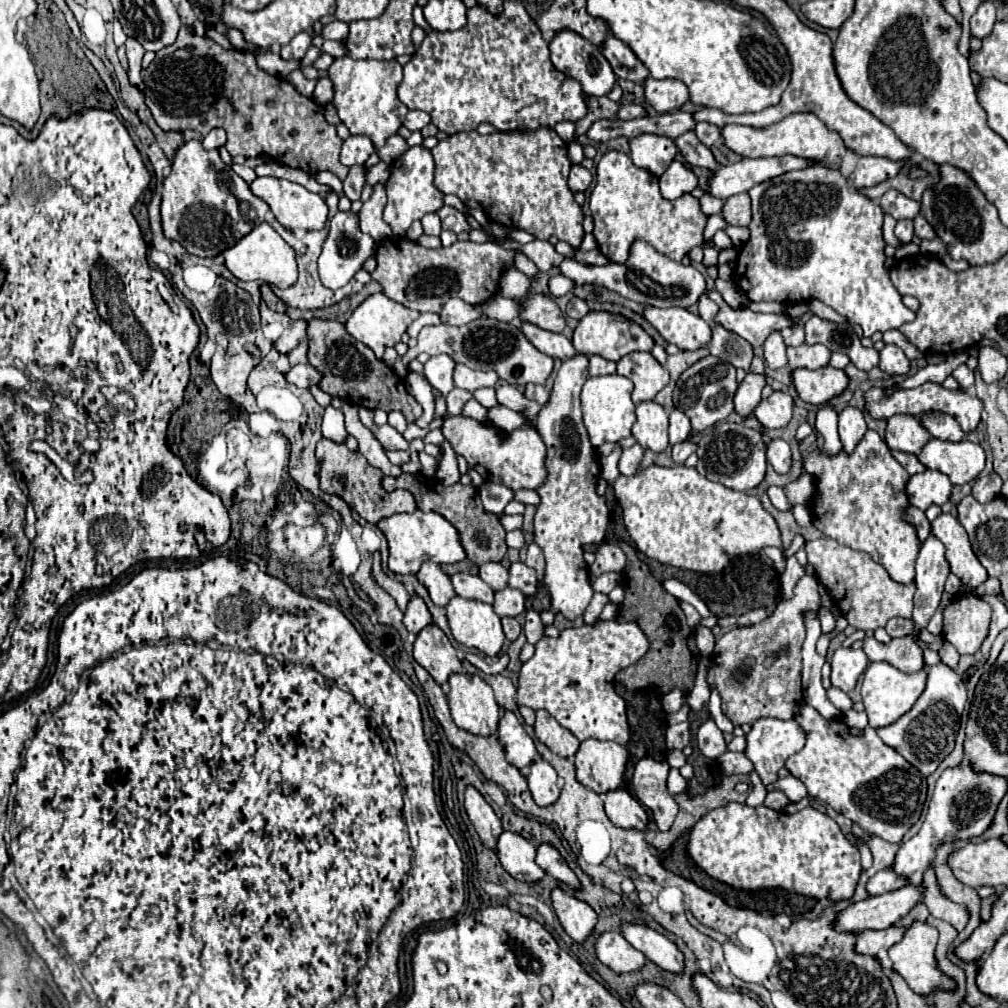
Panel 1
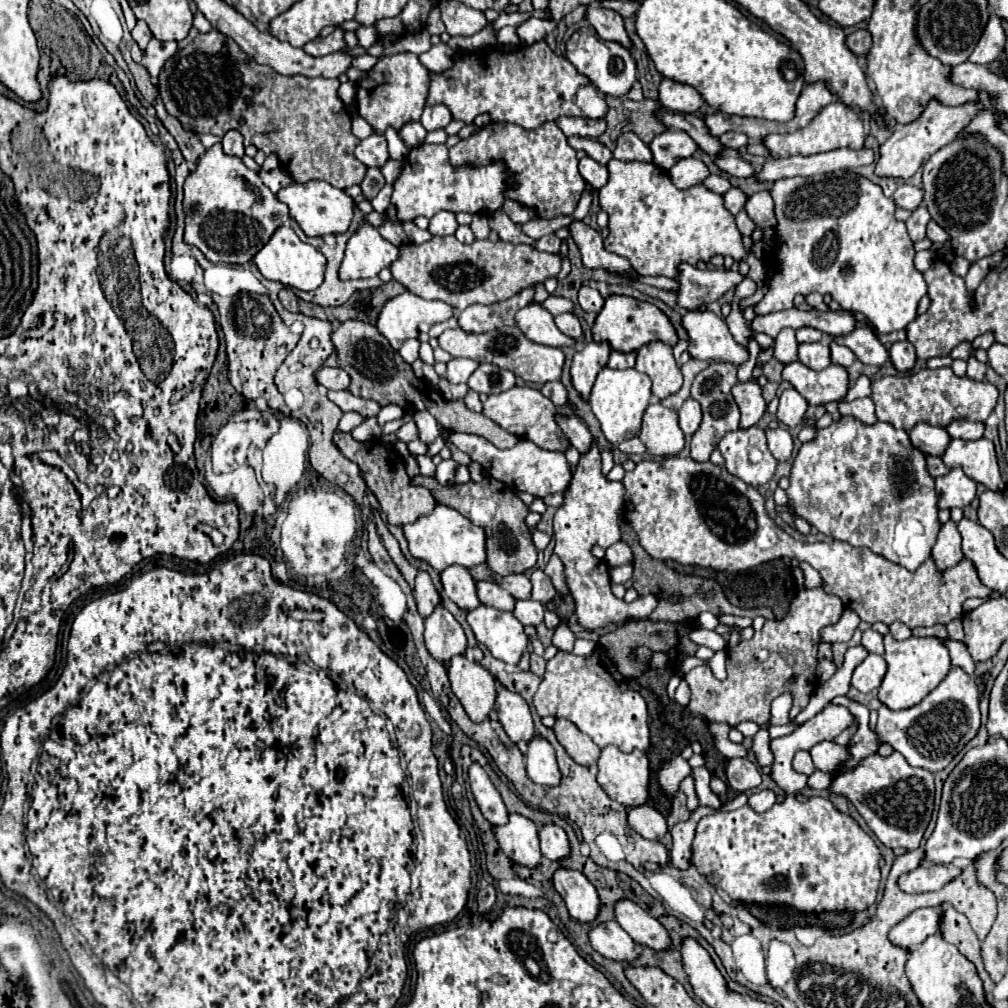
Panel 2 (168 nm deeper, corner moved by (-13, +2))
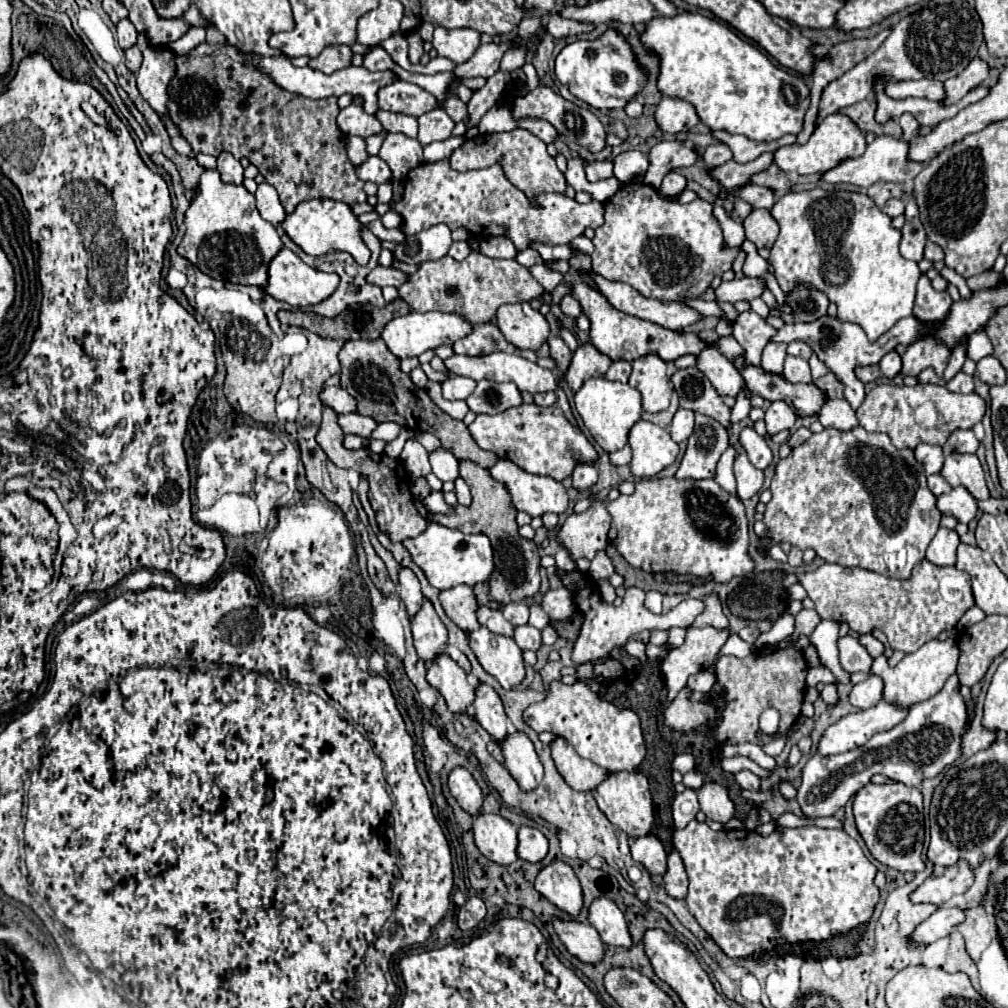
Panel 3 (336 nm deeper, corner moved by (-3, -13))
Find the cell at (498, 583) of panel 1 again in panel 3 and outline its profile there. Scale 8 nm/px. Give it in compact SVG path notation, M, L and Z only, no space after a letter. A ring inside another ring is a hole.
M524 601L504 605L504 607L502 607L502 613L504 613L504 617L506 617L512 625L516 625L516 627L518 627L518 625L526 625L526 623L528 623L528 615L530 615L528 603L524 603Z

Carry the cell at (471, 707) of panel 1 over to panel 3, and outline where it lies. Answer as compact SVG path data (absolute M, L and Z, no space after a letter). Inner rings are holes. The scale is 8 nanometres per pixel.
M440 653L430 661L426 681L440 691L454 713L464 713L474 699L474 687L468 683L466 671L446 653Z

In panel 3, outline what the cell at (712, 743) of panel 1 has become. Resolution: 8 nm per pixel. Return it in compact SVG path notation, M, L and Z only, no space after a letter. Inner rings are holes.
M742 771L736 775L736 781L740 783L742 789L748 789L748 791L760 791L760 779L750 773L750 771Z

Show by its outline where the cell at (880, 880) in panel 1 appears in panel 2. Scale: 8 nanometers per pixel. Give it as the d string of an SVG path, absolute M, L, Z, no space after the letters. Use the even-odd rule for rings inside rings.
M920 864L916 870L902 874L898 880L898 886L902 892L908 892L908 894L930 892L930 890L940 890L946 882L950 882L958 874L960 874L960 868L956 868L954 864L946 864L946 866Z

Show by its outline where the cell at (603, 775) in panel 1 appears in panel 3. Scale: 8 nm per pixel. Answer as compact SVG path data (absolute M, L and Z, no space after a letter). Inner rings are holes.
M618 771L610 773L610 777L596 789L596 803L600 811L620 827L628 837L638 839L646 837L654 823L654 807L652 807L652 793L648 779L638 771Z

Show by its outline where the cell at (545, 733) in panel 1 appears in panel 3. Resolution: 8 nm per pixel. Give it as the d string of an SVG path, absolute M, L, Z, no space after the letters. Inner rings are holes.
M562 737L552 743L552 759L564 781L576 791L594 791L610 775L604 767L582 759Z

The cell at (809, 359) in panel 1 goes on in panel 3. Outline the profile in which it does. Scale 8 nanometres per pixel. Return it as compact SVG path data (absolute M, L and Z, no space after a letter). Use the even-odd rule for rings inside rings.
M788 355L786 361L784 361L782 377L786 381L790 381L790 383L810 383L812 377L810 377L810 365L808 365L808 361L802 359L802 357Z

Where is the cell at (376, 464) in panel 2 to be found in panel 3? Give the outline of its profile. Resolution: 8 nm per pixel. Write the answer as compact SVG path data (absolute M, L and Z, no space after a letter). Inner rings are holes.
M324 407L324 419L316 437L318 445L326 451L330 461L338 467L344 469L356 469L360 475L366 475L370 481L370 503L372 509L376 511L376 521L380 531L388 533L392 541L404 541L408 537L416 537L426 529L426 519L420 515L420 511L414 505L414 495L410 493L410 477L406 475L406 469L400 459L390 459L388 455L376 455L370 449L360 449L360 451L348 451L344 447L344 433L338 425L338 413L332 407Z

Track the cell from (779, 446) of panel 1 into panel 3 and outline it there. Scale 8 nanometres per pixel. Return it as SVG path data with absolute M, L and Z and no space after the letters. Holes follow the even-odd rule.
M744 427L738 435L740 445L744 447L744 451L748 453L748 459L754 467L758 469L766 469L772 463L772 451L766 445L766 439L760 437L754 427Z

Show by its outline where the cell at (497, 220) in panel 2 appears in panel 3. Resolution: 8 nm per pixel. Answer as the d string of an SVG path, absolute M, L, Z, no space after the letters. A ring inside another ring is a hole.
M526 249L526 251L518 253L518 263L524 265L524 267L532 267L532 265L536 265L536 263L544 263L544 259L538 255L538 251Z

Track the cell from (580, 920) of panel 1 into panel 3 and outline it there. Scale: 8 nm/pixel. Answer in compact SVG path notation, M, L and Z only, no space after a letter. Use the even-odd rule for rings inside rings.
M550 861L536 877L536 891L550 903L576 917L582 909L582 889L574 869L564 861Z

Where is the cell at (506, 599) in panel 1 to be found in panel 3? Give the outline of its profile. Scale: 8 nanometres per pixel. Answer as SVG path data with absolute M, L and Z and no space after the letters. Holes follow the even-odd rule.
M522 625L522 627L516 627L514 631L514 641L518 643L520 649L530 649L530 651L538 651L542 647L542 635L536 627L530 627L530 625Z

